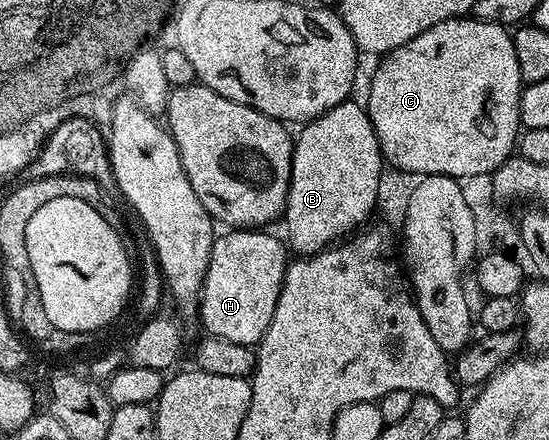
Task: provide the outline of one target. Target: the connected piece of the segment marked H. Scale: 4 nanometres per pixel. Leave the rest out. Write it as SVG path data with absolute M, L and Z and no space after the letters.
M228 230L225 236L217 235L212 242L212 249L210 250L210 262L208 269L204 275L204 286L200 293L198 301L198 320L204 323L203 331L210 336L217 336L218 338L226 338L230 342L238 342L239 344L247 344L249 346L259 345L260 340L266 334L266 326L270 326L270 318L274 318L274 306L278 306L278 294L284 285L284 275L290 263L290 252L286 247L285 241L280 240L276 236L271 236L268 230Z

